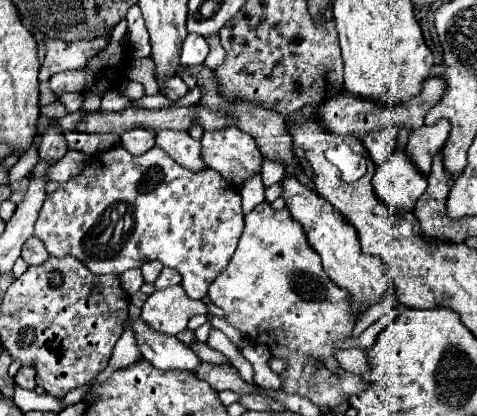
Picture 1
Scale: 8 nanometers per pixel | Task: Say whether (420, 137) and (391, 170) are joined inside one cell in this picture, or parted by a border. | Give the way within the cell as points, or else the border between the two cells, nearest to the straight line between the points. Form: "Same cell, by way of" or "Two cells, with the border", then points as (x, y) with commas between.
Two cells, with the border (406, 148), (413, 164), (419, 168), (422, 175), (426, 175)

